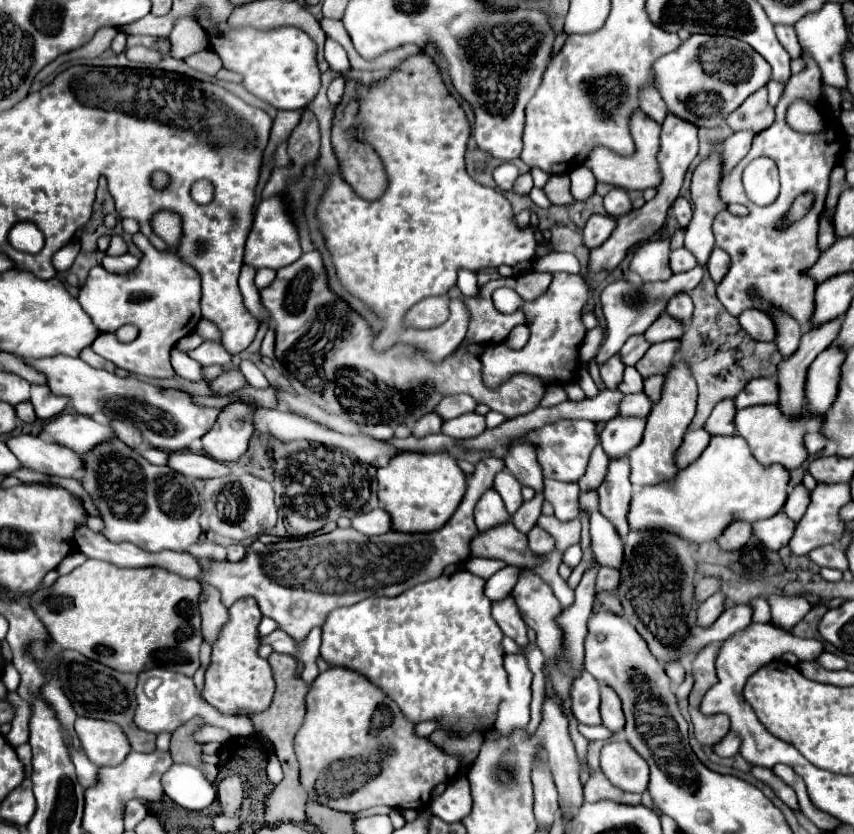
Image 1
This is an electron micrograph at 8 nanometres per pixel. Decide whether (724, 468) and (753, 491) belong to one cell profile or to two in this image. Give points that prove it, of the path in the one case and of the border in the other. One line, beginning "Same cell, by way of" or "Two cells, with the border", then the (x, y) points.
Same cell, by way of (740, 476)

